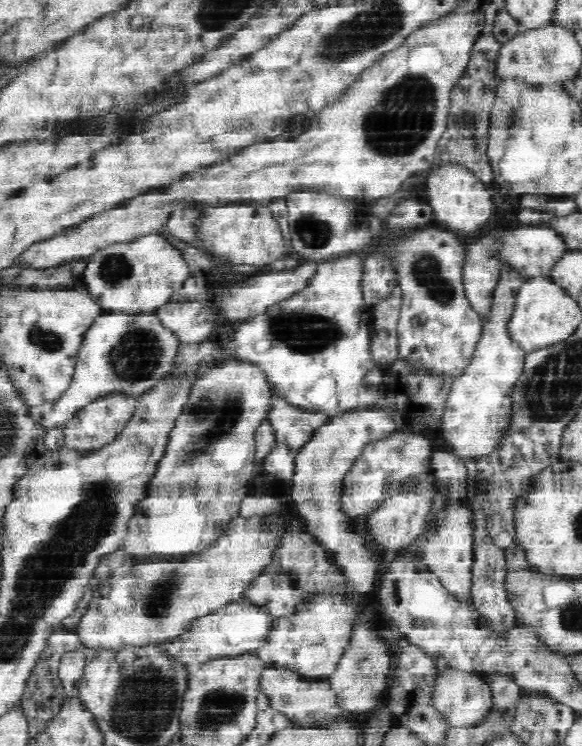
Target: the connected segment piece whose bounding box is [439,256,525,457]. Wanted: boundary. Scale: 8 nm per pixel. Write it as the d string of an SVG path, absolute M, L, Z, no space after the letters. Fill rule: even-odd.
M505 257L499 258L498 280L495 281L494 306L490 318L483 321L481 339L476 345L471 363L462 374L455 377L450 391L449 407L439 428L446 441L454 445L452 452L460 456L482 456L495 448L495 438L507 426L504 417L511 408L510 390L522 374L525 352L506 332L506 320L514 308L518 288L524 277L509 264Z

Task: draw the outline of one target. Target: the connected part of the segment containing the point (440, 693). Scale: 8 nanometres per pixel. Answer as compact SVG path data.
M448 669L441 671L434 689L434 706L445 714L454 727L469 727L480 724L493 710L493 689L486 673Z

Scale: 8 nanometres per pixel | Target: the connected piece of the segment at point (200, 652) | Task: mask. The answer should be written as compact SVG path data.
M244 598L227 604L222 610L198 617L188 632L163 646L170 648L170 653L178 656L178 660L186 660L188 665L194 662L205 663L216 656L234 656L248 649L256 651L267 639L270 628L274 628L274 616L270 616L270 612L266 612L266 607L261 604L254 604L253 600Z

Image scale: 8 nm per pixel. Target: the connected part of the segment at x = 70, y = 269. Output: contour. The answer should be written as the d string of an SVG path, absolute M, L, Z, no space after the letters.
M88 257L72 258L70 262L62 262L48 268L21 269L21 284L29 286L52 286L52 288L74 288L82 284L82 274L86 270Z

